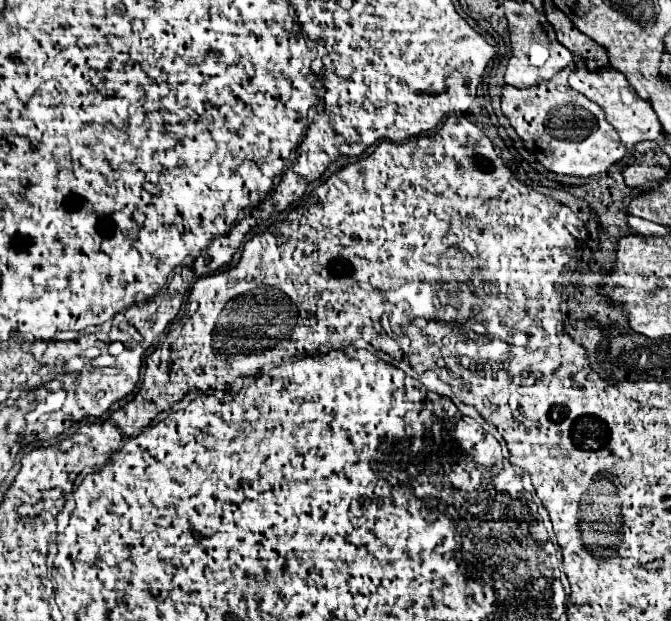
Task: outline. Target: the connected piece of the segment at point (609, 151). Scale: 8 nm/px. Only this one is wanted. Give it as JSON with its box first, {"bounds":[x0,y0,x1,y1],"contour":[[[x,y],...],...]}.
{"bounds":[501,66,627,178],"contour":[[[571,66],[557,72],[551,80],[539,80],[525,90],[505,86],[501,92],[501,110],[523,140],[523,146],[549,172],[577,178],[603,174],[627,154],[627,148],[621,144],[603,110],[567,84],[569,74]]]}

